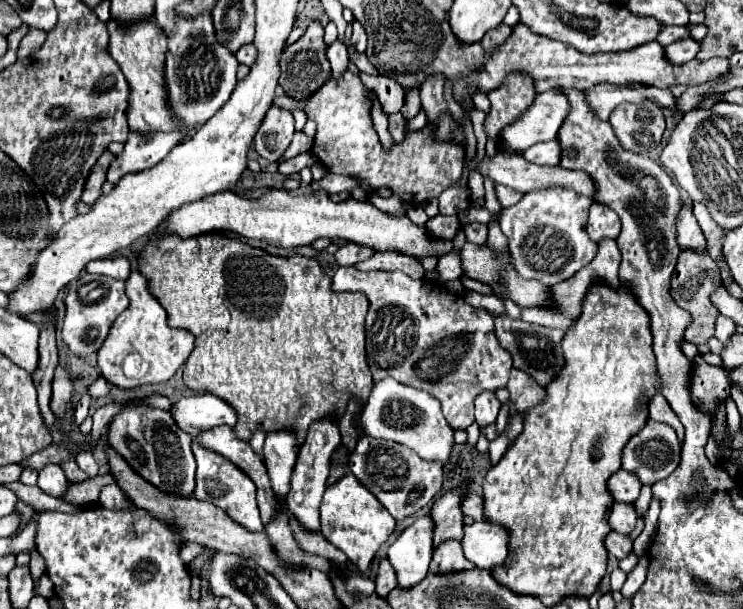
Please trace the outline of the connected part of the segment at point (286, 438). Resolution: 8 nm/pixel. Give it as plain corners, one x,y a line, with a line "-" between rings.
278,431
274,435
268,435
264,443
264,455
274,493
280,499
280,505
284,505
286,491
290,489
290,475
296,463
294,435
290,435
290,431

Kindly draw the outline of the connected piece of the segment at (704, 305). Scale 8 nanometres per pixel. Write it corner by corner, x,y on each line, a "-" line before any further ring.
694,251
680,253
678,265
672,275
670,295
680,309
684,309
692,315
692,321
690,321
688,329
684,331
684,339
694,345
706,345
706,341
714,335
714,321
718,317
718,311
710,303
710,291
712,291
712,287
718,287
718,285
722,285
720,269
718,269
718,263
708,253
706,255
694,255

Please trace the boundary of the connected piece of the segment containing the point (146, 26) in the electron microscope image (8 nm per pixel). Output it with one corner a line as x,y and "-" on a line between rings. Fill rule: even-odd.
150,19
150,23
138,23
138,27
118,27
118,23
108,21
110,31
110,55
120,65
122,73
130,83
130,131
148,135
158,131
176,131
180,129
180,121
170,111
170,101
166,93
164,81
164,61
168,51
168,39
162,35
158,25

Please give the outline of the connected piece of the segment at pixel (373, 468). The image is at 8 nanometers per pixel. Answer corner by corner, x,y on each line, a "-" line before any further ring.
368,435
358,439
358,445
352,451
348,465
352,475
372,495
376,495
376,499
388,509
388,513
394,519
406,519
414,515
416,509
422,509
424,505
428,505
434,499
434,495
442,489
442,481
444,481
442,463
420,459
414,451
410,451
400,443
374,439

